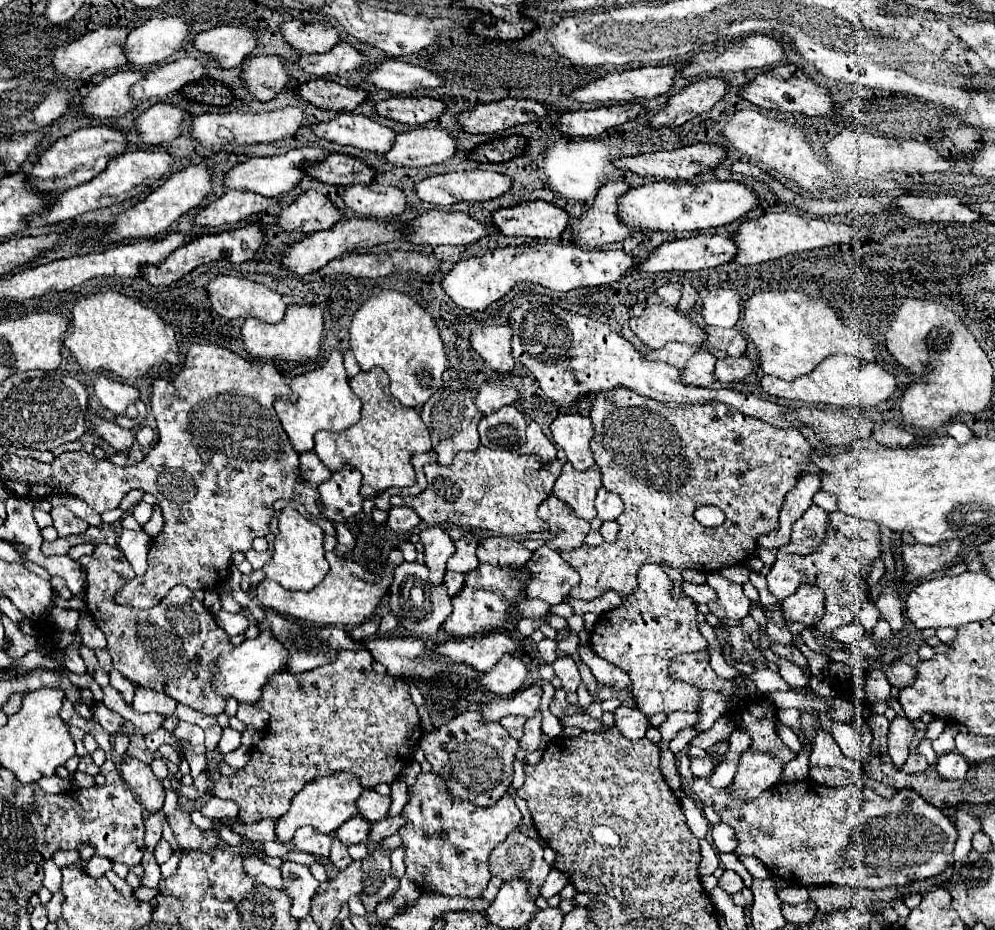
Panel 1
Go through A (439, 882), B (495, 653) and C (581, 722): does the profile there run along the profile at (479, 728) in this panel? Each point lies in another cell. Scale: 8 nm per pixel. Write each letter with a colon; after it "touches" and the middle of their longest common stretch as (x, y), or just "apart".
A: touches (463, 799)
B: apart
C: apart

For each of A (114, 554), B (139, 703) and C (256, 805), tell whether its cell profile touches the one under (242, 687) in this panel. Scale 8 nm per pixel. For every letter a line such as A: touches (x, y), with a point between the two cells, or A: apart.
A: touches (212, 674)
B: apart
C: touches (264, 685)

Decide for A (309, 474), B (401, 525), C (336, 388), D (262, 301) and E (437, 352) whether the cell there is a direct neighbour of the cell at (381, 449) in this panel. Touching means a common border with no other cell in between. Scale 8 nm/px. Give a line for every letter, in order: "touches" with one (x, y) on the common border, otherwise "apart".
A: touches (321, 461)
B: apart
C: touches (351, 425)
D: apart
E: touches (389, 387)

